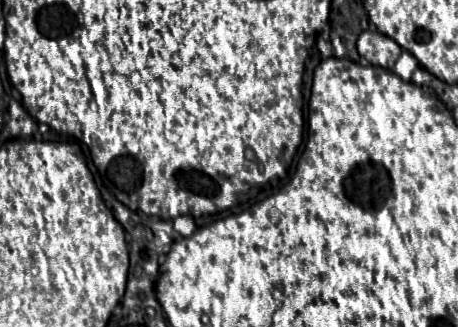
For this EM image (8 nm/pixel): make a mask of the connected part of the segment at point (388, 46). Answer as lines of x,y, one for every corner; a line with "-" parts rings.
364,31
360,37
358,37
358,53
372,65
378,65
378,67
384,67
388,71
392,71
396,59
400,57
402,53
402,47
378,33
378,31

